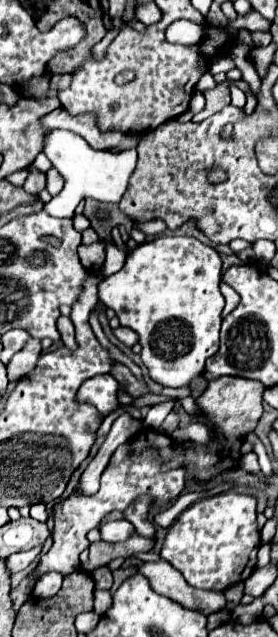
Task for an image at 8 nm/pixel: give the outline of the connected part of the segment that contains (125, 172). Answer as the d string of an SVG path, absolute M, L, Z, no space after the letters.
M47 129L47 135L43 139L43 153L65 179L63 191L43 207L51 217L73 217L79 201L85 197L119 203L137 165L137 149L125 149L119 153L97 151L81 135L63 129Z

